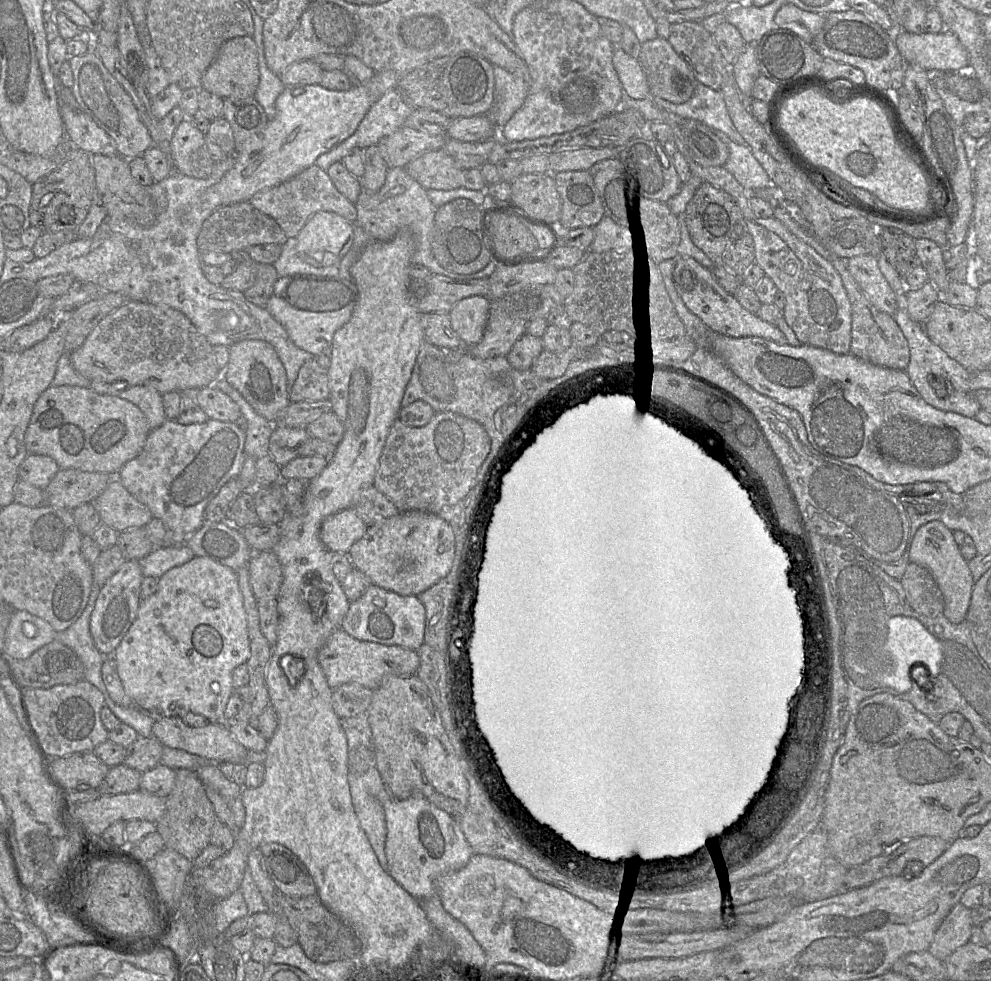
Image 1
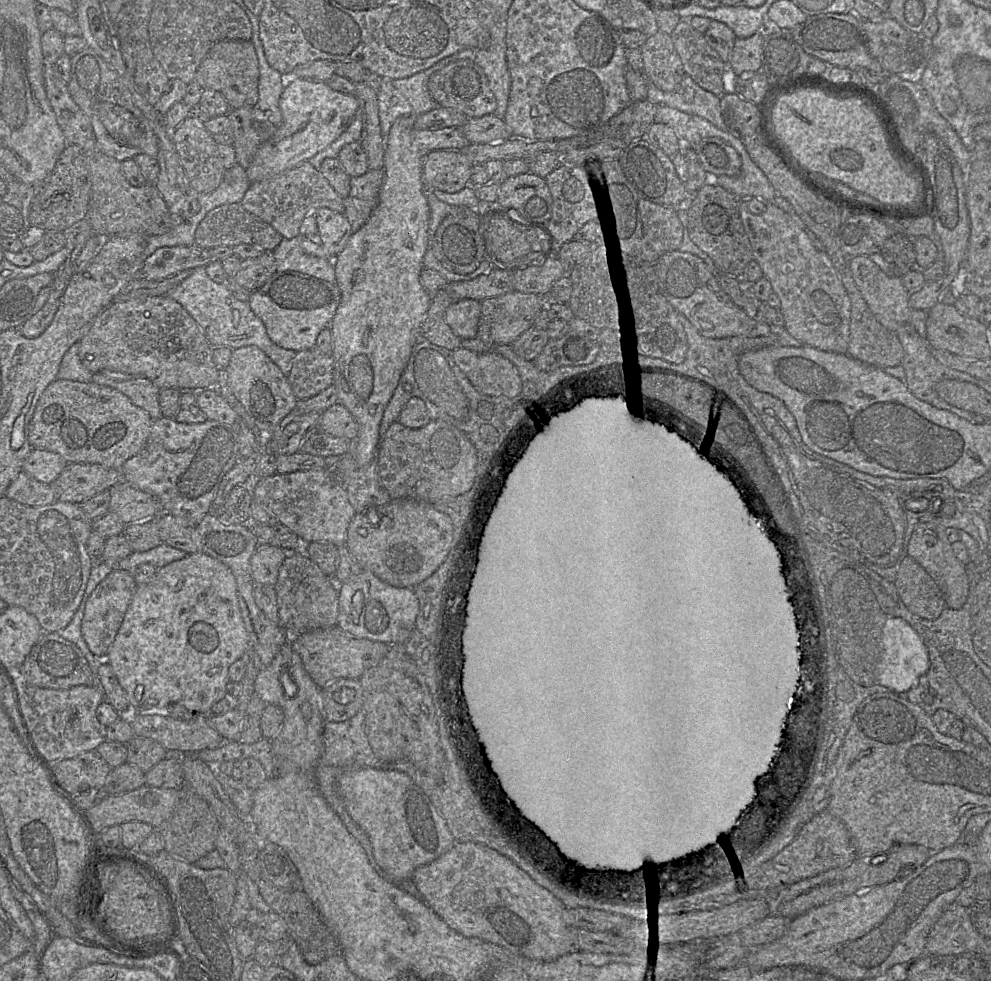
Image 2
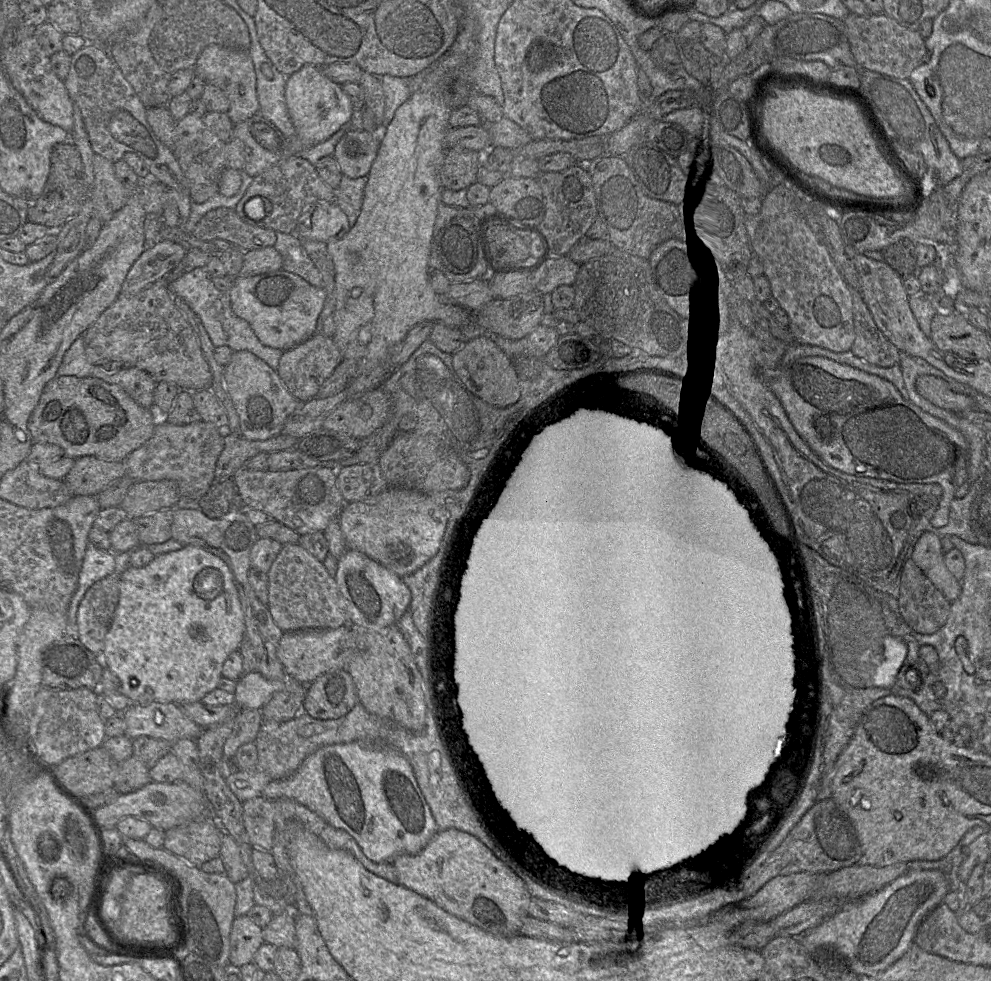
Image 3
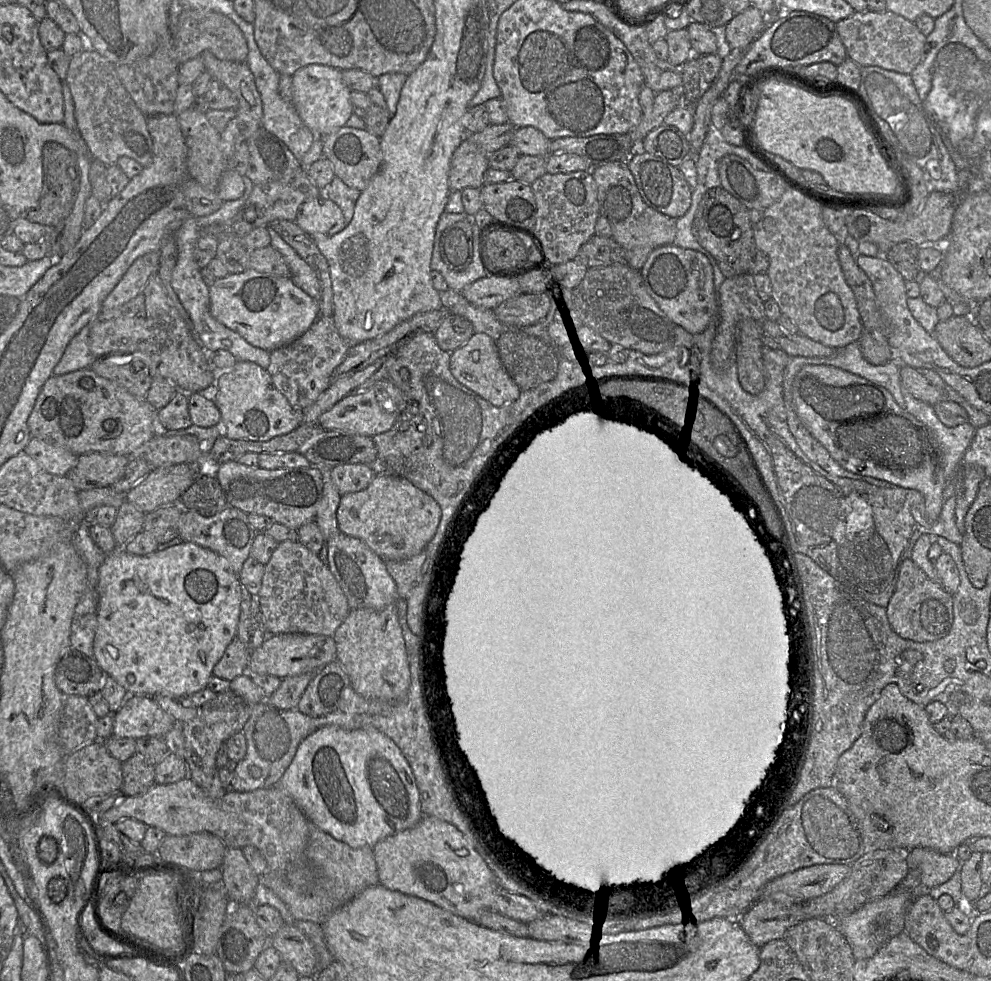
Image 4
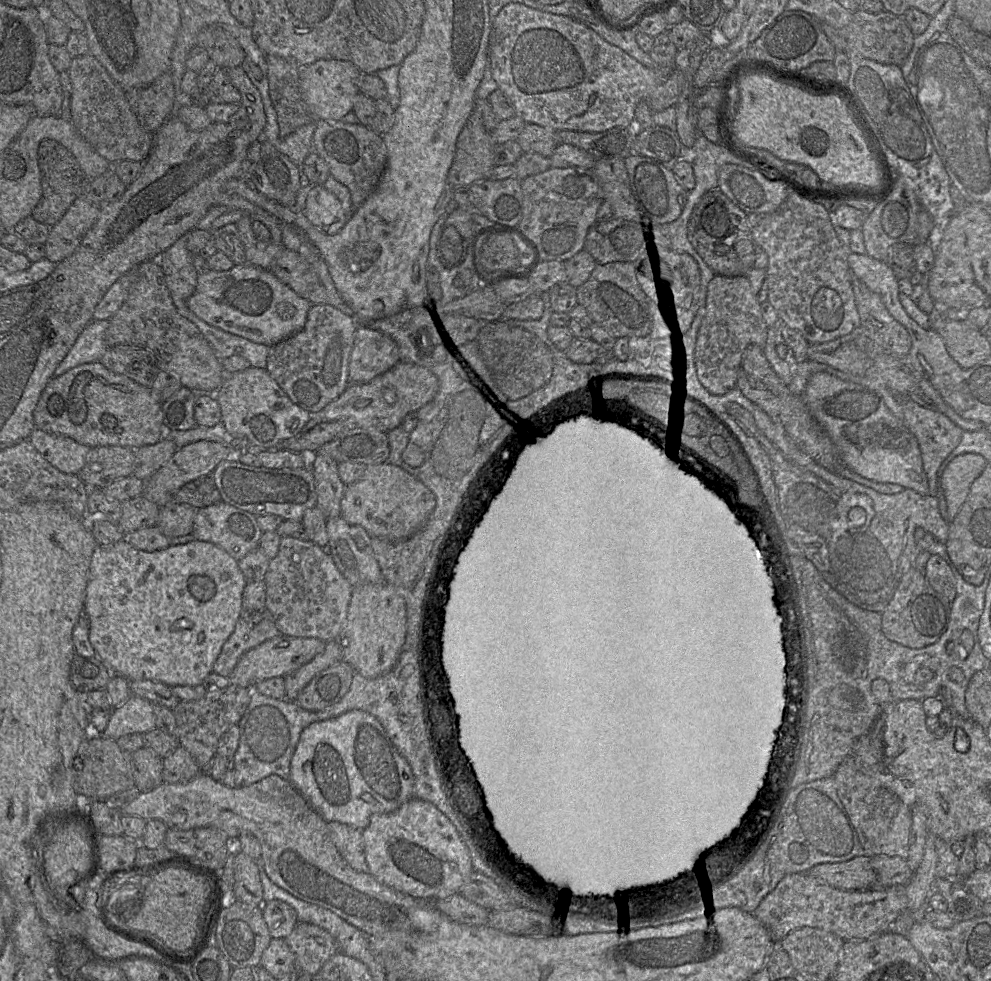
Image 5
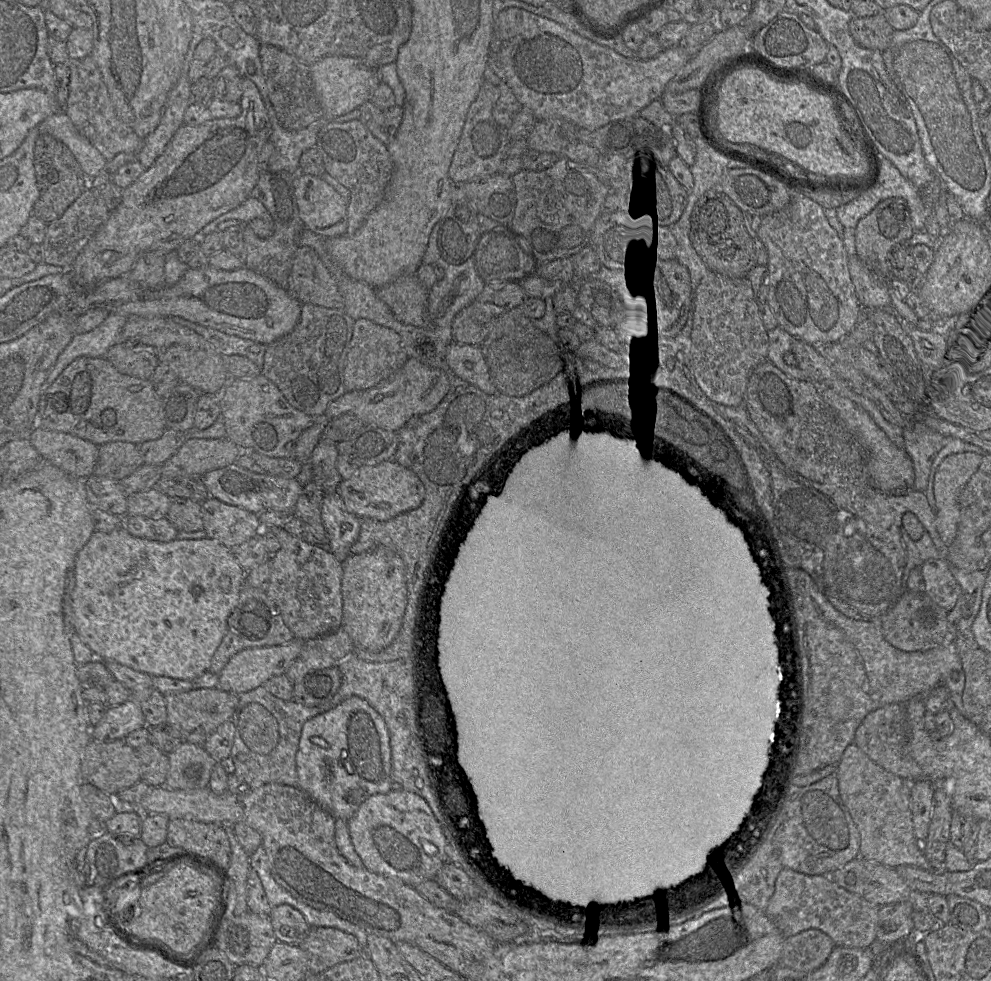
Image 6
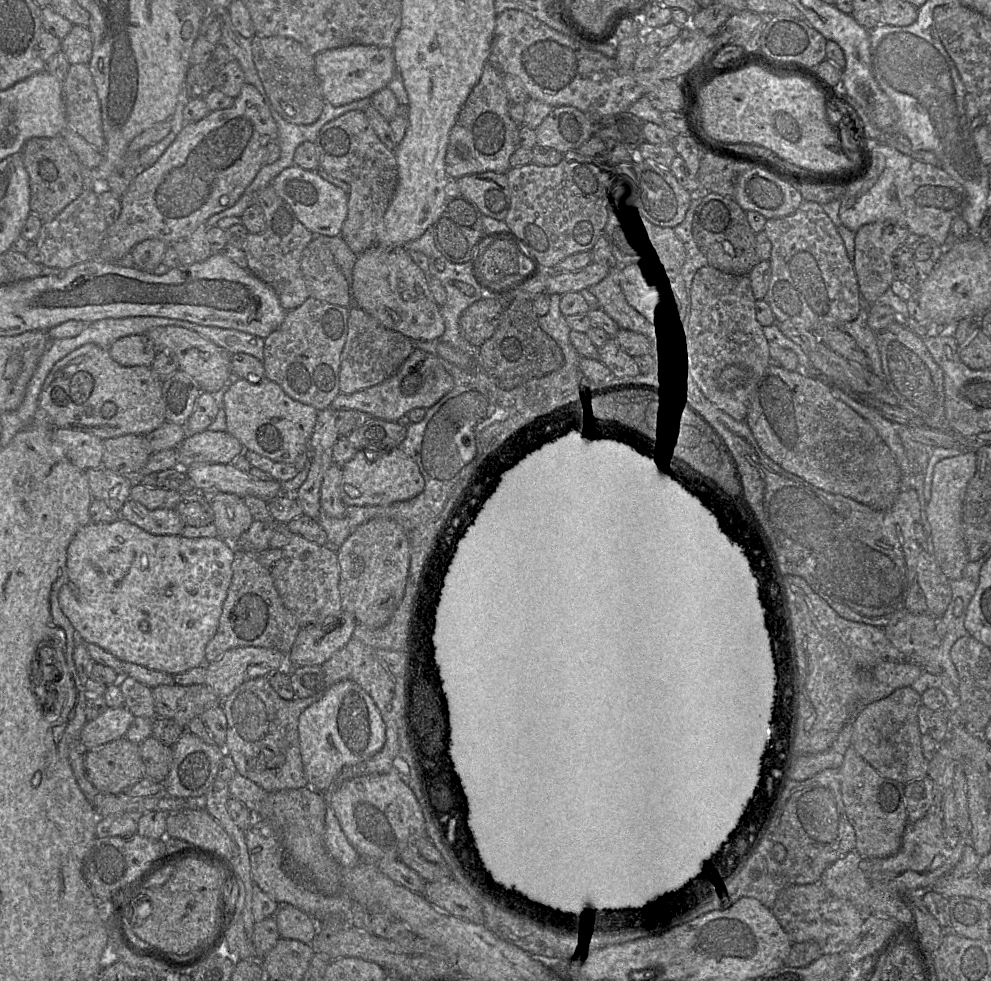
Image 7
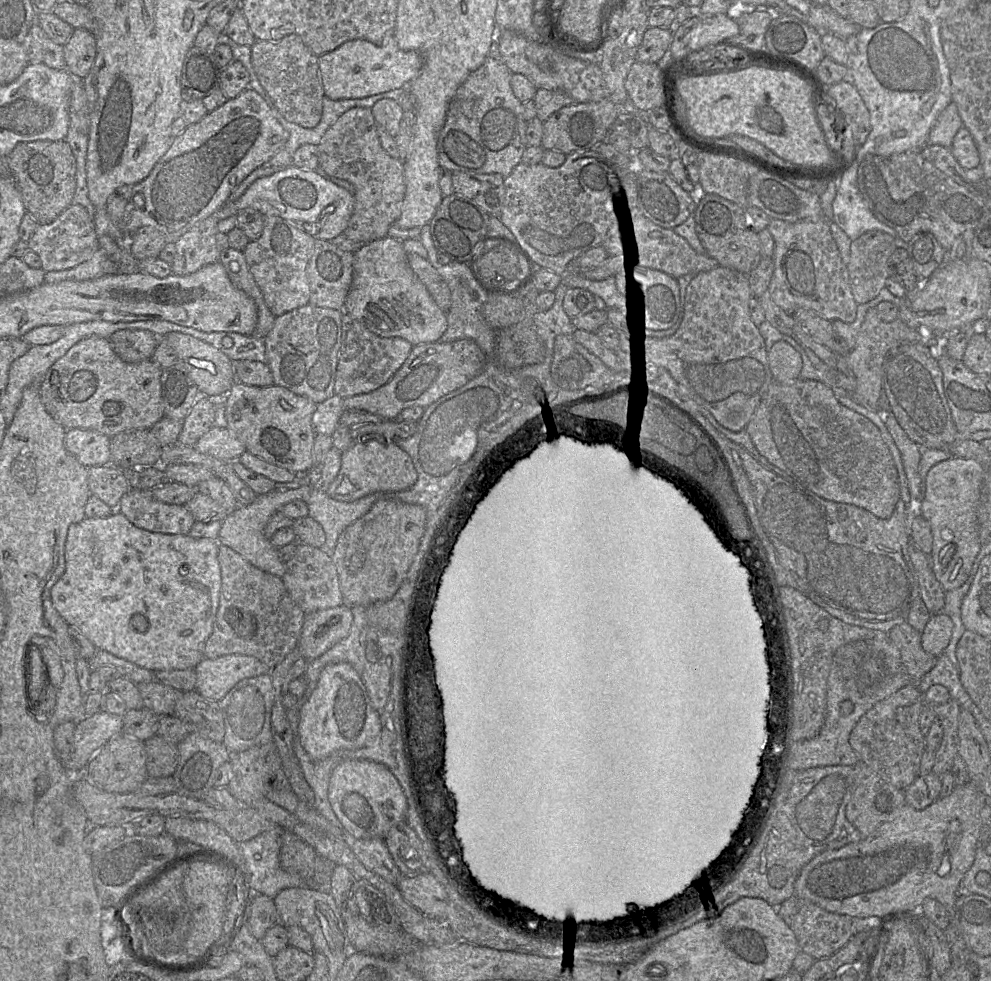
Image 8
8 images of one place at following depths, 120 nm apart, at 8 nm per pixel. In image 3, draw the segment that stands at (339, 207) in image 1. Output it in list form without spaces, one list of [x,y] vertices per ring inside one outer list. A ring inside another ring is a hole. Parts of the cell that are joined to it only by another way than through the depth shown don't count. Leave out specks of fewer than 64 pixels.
[[[290,156],[254,177],[244,199],[266,198],[271,203],[271,212],[262,220],[253,221],[255,226],[270,228],[275,232],[293,234],[299,217],[317,202],[334,202],[335,190],[331,189],[318,175],[316,168],[301,156]]]

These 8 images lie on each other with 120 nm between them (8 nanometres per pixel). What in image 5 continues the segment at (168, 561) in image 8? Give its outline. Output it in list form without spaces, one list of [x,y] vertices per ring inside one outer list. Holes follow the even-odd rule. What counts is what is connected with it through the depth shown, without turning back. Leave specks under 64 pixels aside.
[[[125,538],[110,545],[97,545],[89,566],[89,578],[83,608],[83,614],[89,621],[89,641],[96,652],[96,656],[110,668],[112,673],[121,675],[128,681],[152,680],[162,682],[170,687],[202,685],[204,679],[213,672],[213,664],[218,658],[223,644],[233,633],[243,612],[242,594],[246,584],[247,581],[238,566],[238,561],[224,549],[211,542],[193,540],[185,544],[170,545],[165,549],[153,552],[139,550]]]

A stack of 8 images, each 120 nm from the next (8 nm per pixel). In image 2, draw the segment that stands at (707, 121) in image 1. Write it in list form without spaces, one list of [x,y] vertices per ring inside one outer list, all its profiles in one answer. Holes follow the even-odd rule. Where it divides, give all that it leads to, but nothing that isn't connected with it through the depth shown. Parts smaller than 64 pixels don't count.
[[[685,74],[673,92],[664,92],[648,82],[647,100],[702,117],[722,131],[728,131],[720,109],[720,96],[704,90]]]

